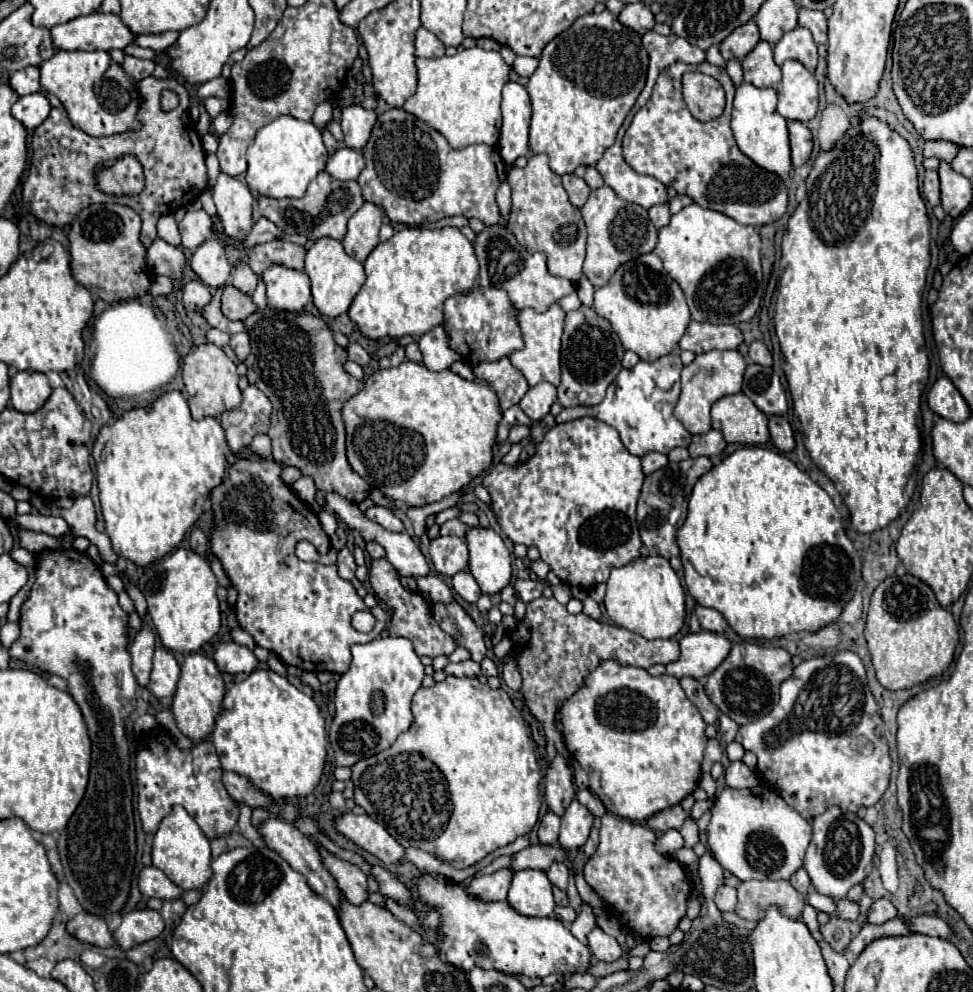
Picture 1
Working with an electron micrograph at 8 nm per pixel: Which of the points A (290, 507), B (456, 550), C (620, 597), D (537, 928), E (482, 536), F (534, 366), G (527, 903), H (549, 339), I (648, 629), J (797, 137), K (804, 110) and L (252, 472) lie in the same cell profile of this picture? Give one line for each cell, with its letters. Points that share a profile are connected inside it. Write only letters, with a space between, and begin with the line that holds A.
A L
B
C I
D
E
F H
G
J
K

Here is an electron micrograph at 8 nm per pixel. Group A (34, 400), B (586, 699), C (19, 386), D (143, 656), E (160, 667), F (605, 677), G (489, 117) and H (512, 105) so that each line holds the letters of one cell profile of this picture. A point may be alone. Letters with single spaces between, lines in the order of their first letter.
A C
B F
D
E
G
H

